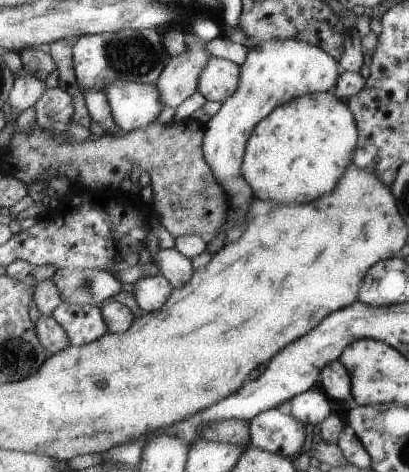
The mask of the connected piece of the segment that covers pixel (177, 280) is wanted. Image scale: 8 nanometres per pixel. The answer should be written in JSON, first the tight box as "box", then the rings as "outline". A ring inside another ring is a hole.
{"box":[155,246,194,289],"outline":[[[176,246],[161,250],[155,260],[161,269],[160,274],[168,277],[176,289],[186,286],[194,276],[192,259],[184,256]]]}

